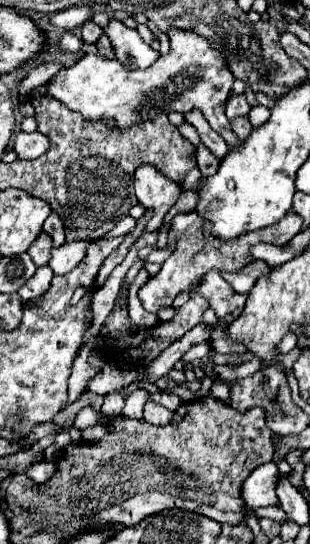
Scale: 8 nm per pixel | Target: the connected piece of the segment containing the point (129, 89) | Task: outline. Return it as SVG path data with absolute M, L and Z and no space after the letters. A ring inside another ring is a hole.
M174 30L172 32L172 50L166 56L160 56L152 66L144 68L144 70L126 70L118 60L106 60L100 58L96 54L84 54L82 58L78 58L72 66L64 66L50 82L48 82L48 94L56 100L60 100L68 110L72 112L80 112L84 116L84 120L96 122L96 120L114 120L118 128L128 128L128 124L142 124L144 120L150 120L150 112L152 118L158 116L162 110L166 112L192 112L194 108L200 110L204 114L204 118L210 122L210 126L228 142L230 148L240 148L240 144L244 142L244 138L236 136L232 130L232 122L226 118L224 108L226 108L226 98L232 90L232 72L228 70L226 62L220 60L222 56L218 52L214 52L210 48L210 44L194 34L194 32L182 32L182 30Z

